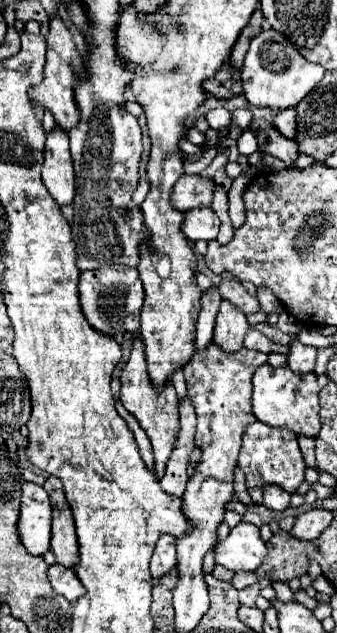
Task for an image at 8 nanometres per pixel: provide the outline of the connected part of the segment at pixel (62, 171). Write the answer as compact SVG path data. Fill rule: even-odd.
M60 129L48 133L44 147L42 181L58 205L72 205L74 201L74 167L68 151L68 135Z

